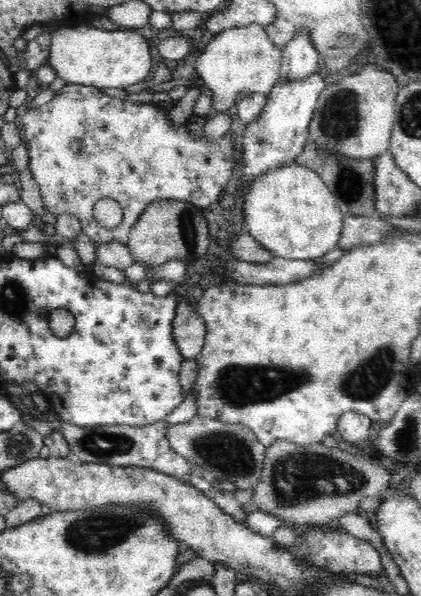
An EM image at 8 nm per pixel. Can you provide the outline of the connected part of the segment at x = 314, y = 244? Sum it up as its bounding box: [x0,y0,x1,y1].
[242,163,345,260]

